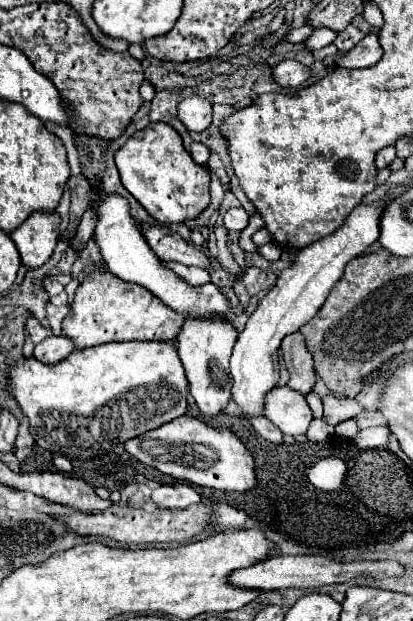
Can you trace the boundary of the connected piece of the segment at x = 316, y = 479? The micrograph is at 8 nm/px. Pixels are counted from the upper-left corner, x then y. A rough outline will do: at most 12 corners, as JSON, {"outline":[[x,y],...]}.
{"outline":[[320,459],[308,481],[322,491],[342,489],[348,463]]}

